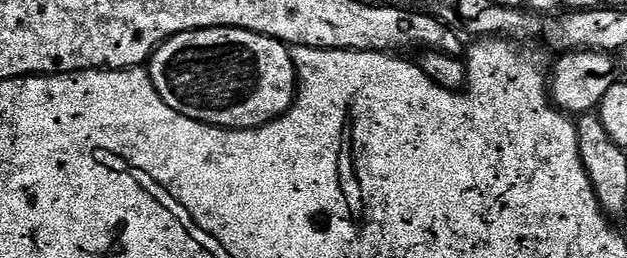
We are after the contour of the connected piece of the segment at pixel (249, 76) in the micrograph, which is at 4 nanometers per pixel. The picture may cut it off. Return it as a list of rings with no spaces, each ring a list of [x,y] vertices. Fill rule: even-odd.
[[[234,26],[176,34],[158,46],[147,63],[147,69],[159,96],[163,96],[165,103],[175,108],[175,112],[208,126],[222,126],[225,130],[254,130],[274,122],[293,107],[297,93],[297,70],[293,66],[290,47],[274,38]]]

